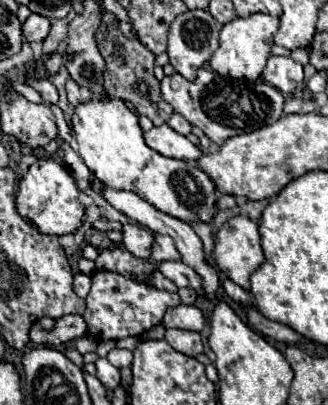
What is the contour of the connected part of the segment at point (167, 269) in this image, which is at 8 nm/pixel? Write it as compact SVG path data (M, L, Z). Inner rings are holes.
M181 261L161 263L161 265L159 265L159 271L161 271L167 279L171 279L177 287L191 287L191 289L195 289L197 293L201 293L201 279L199 279L199 275L197 275L191 267L183 265Z

